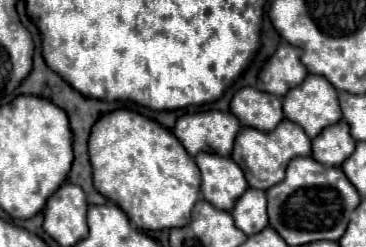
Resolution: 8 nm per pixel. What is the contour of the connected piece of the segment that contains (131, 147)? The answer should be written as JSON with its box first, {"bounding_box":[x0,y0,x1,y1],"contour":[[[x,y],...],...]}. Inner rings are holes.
{"bounding_box":[88,110,200,230],"contour":[[[134,110],[104,114],[88,140],[94,188],[118,204],[130,222],[142,230],[168,230],[188,224],[190,212],[200,198],[200,170],[184,152],[176,136]]]}

